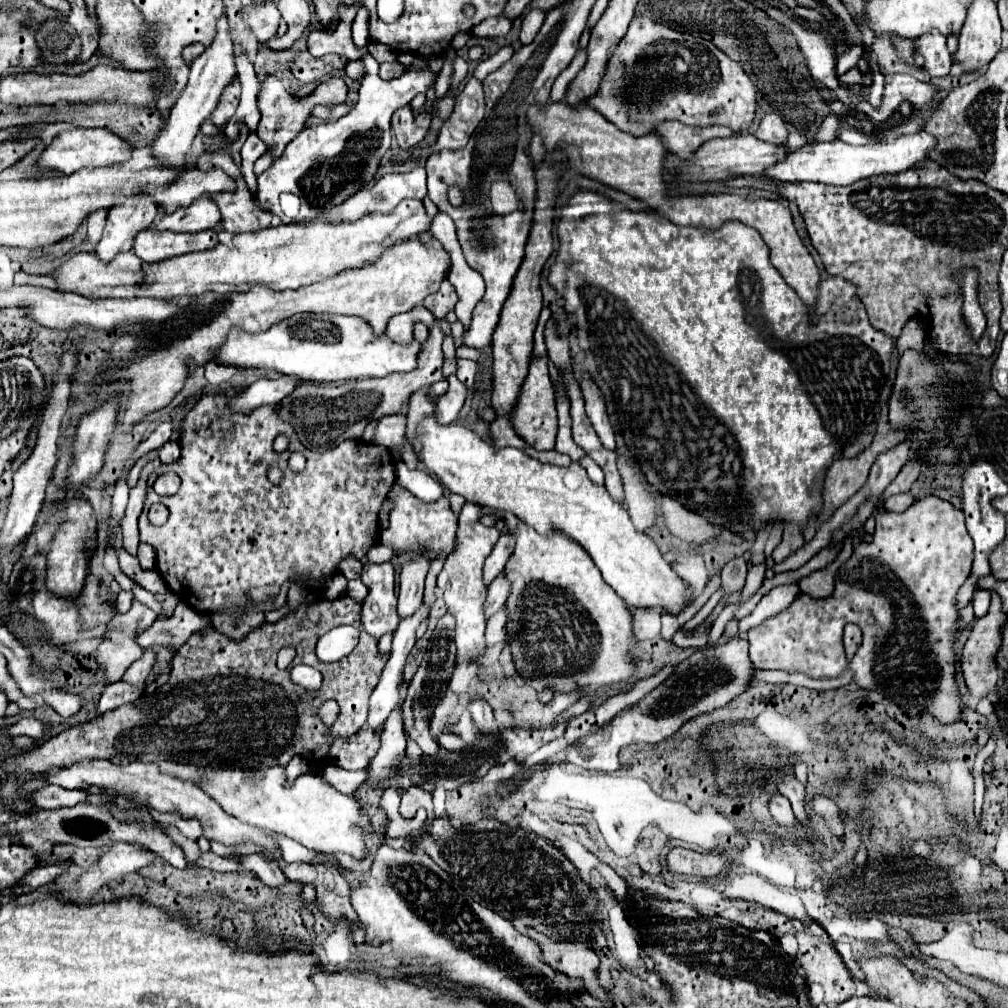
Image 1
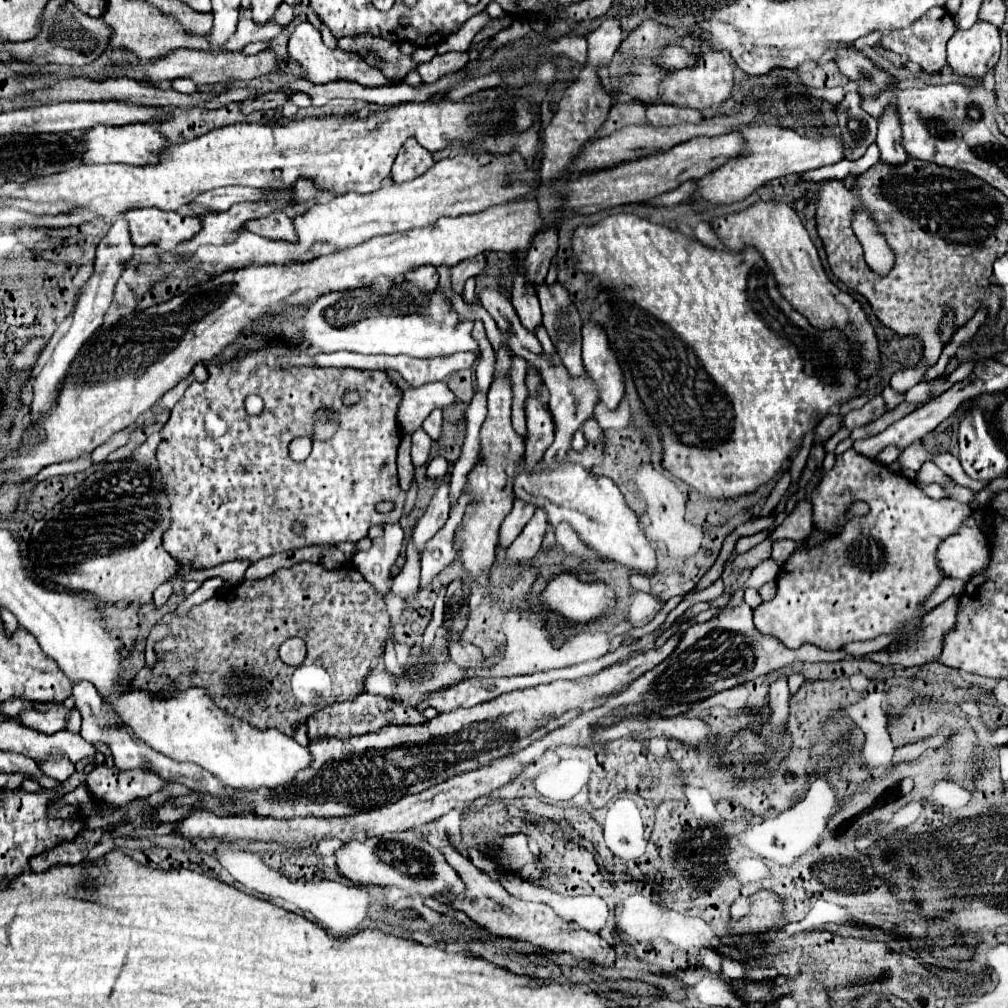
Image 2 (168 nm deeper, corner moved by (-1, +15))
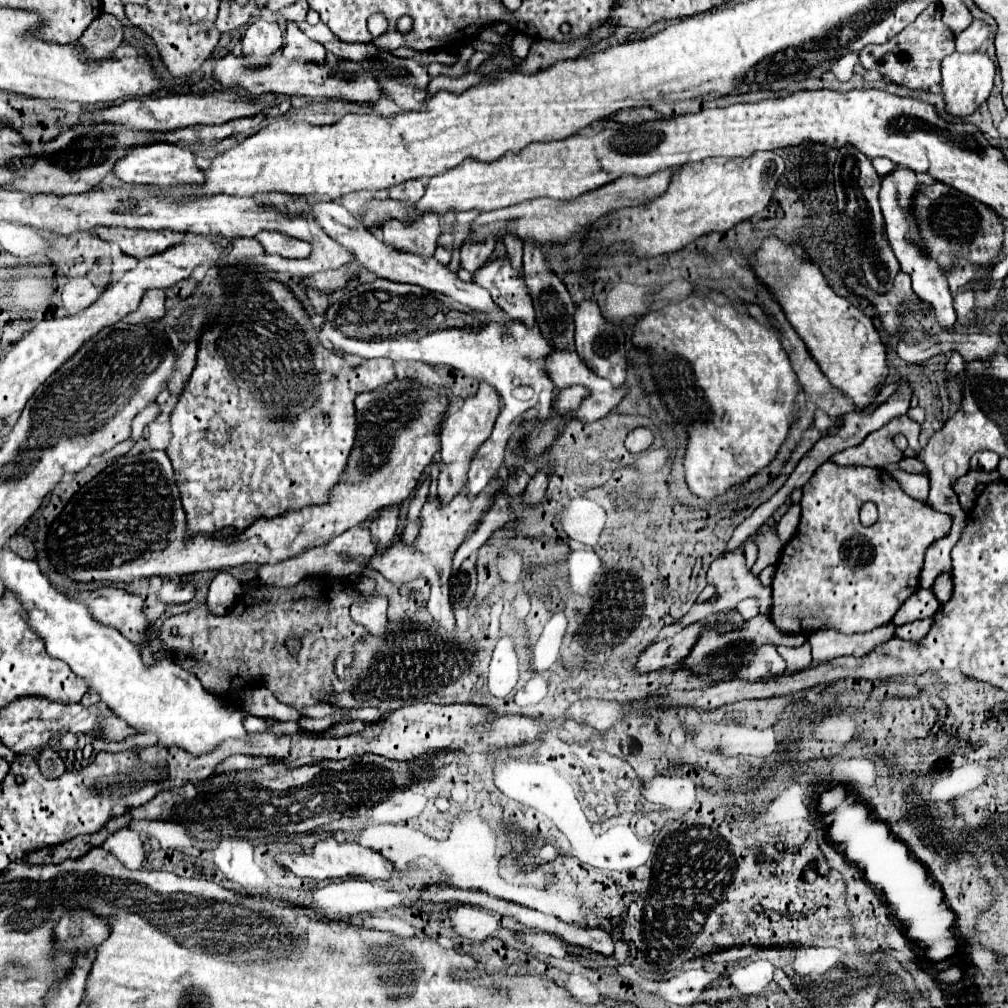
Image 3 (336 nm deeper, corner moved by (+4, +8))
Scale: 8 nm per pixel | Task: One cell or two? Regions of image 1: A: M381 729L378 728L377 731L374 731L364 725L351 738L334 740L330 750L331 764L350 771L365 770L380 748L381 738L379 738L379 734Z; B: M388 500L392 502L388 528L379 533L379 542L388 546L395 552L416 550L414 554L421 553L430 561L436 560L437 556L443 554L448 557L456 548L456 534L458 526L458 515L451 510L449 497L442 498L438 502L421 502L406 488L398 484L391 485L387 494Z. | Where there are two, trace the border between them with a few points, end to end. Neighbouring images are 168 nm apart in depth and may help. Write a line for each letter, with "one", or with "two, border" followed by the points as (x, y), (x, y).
A: one
B: one

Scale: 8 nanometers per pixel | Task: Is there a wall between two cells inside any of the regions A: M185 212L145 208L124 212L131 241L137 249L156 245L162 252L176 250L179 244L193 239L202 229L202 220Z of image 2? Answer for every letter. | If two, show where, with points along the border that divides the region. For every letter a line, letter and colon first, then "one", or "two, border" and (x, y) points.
A: one

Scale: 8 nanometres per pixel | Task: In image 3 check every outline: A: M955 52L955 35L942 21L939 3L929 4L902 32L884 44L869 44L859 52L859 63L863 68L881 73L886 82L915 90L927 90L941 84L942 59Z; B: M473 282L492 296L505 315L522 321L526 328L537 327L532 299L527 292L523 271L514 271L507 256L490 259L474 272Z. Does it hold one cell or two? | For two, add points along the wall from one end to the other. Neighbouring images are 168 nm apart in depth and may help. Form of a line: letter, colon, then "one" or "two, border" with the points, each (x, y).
A: one
B: one

